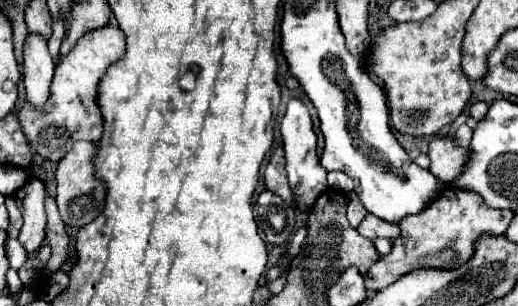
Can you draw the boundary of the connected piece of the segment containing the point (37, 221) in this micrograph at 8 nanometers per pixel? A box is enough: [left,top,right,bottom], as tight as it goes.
[17,178,47,254]

